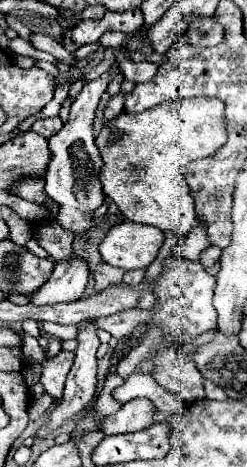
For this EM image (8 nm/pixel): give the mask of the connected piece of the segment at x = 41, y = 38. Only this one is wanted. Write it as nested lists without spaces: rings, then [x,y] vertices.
[[[32,31],[30,33],[30,45],[34,47],[34,49],[40,49],[40,51],[48,51],[48,53],[52,53],[56,59],[60,59],[62,63],[74,63],[76,65],[76,61],[72,61],[72,55],[54,39],[54,37],[50,37],[50,35],[46,35],[46,33],[36,33],[36,31]]]

